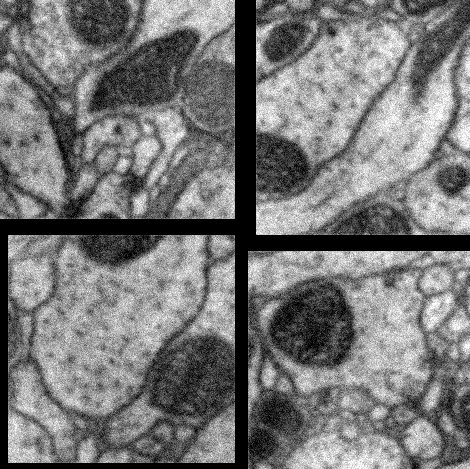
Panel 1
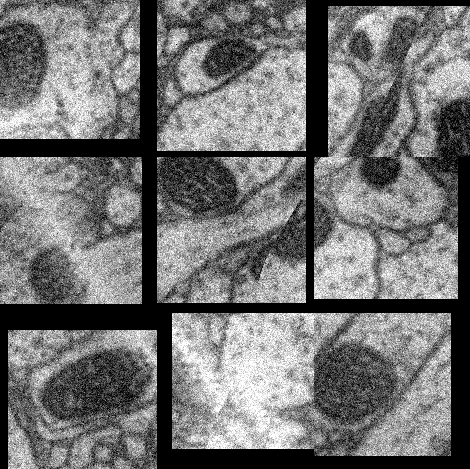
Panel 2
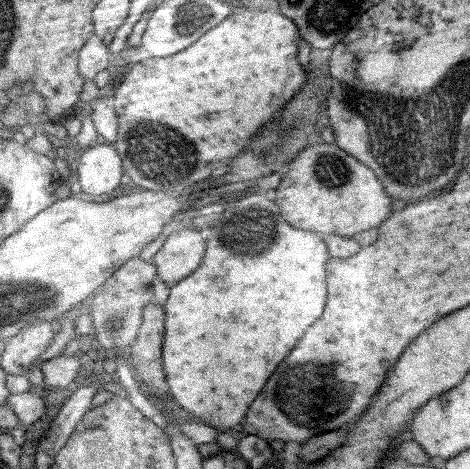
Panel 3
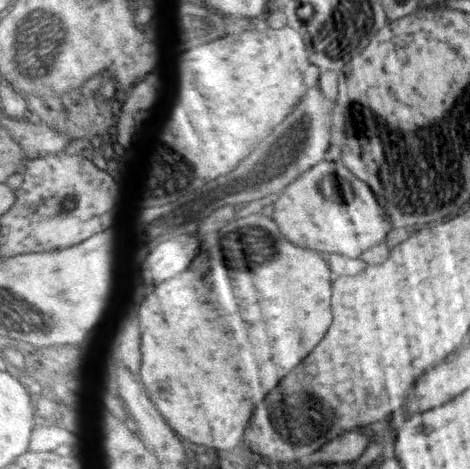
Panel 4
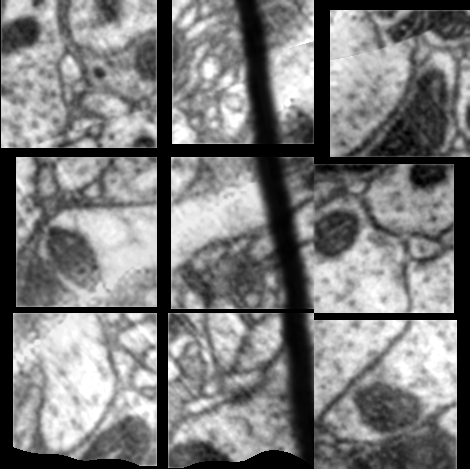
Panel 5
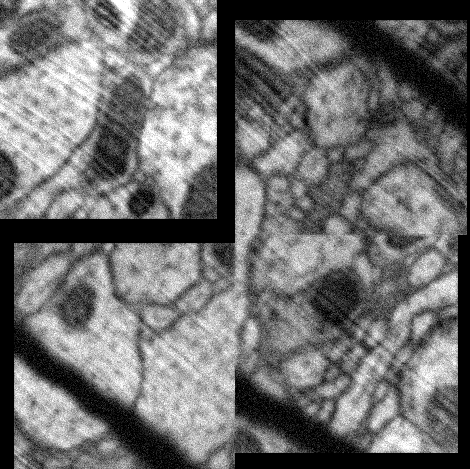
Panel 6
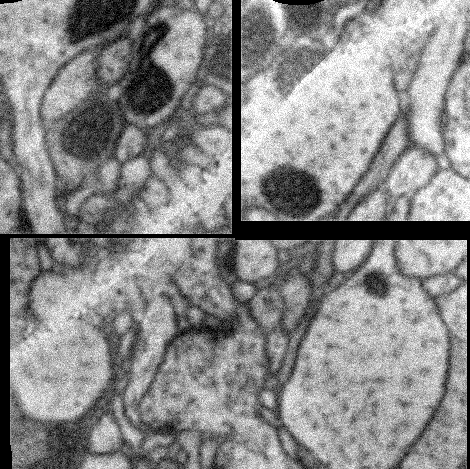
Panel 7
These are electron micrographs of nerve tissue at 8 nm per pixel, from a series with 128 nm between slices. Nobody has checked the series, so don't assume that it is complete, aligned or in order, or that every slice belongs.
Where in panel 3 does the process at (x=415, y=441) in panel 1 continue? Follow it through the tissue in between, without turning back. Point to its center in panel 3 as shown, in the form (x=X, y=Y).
(x=101, y=170)

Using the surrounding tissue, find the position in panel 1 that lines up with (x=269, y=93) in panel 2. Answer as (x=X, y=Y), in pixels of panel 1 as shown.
(x=338, y=67)

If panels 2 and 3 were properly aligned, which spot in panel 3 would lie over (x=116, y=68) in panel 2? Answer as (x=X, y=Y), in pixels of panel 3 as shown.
(x=87, y=43)

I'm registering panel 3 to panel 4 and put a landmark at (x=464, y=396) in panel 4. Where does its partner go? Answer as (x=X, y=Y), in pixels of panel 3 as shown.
(x=466, y=374)

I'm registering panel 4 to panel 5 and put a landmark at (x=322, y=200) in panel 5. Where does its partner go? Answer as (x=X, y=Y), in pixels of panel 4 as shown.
(x=235, y=218)

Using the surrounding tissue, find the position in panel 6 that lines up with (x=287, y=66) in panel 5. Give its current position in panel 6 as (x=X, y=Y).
(x=0, y=93)

